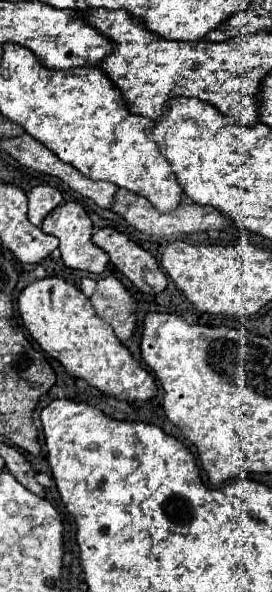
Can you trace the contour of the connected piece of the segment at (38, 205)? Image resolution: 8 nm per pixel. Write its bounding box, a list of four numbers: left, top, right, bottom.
[27,185,63,225]

